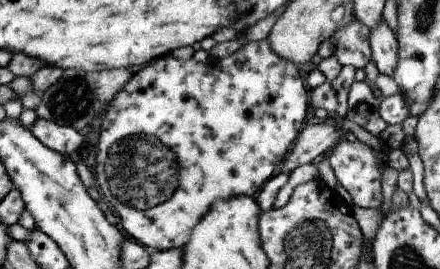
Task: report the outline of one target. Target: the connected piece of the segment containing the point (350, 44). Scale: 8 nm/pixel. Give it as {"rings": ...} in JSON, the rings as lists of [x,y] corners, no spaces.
{"rings":[[[353,18],[347,27],[338,29],[328,40],[336,46],[334,55],[342,66],[352,65],[356,70],[363,68],[372,60],[369,36],[371,30]]]}

